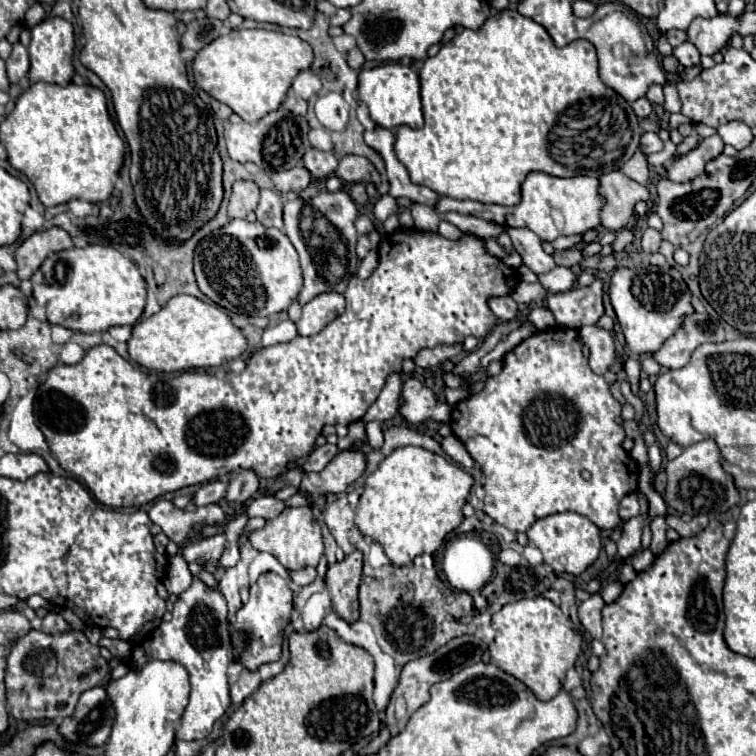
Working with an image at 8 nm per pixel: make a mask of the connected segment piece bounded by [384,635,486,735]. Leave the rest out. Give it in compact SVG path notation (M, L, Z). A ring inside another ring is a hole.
M462 635L462 637L456 637L452 641L448 641L444 647L440 647L436 653L432 655L424 655L420 659L414 659L412 663L406 663L402 667L402 673L400 673L400 681L398 681L398 687L394 689L392 693L392 699L390 699L390 705L386 709L386 719L384 719L384 727L390 731L390 735L398 735L404 731L408 719L412 717L412 713L416 709L420 709L426 701L428 701L428 689L438 683L438 681L444 681L444 679L450 679L454 673L458 673L460 669L464 667L470 667L474 663L480 661L482 653L486 649L486 643L482 639L478 639L476 635Z

